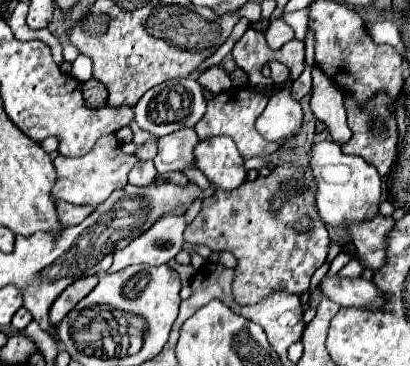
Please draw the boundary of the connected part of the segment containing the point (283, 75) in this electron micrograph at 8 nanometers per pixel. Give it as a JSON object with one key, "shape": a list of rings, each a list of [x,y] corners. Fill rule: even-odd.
{"shape":[[[270,60],[268,66],[270,66],[270,70],[272,70],[272,76],[274,76],[274,82],[276,82],[276,84],[282,84],[282,82],[290,80],[290,70],[286,70],[286,66],[282,66],[282,62]]]}

